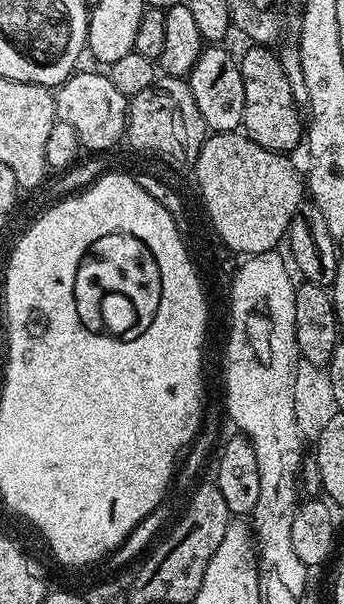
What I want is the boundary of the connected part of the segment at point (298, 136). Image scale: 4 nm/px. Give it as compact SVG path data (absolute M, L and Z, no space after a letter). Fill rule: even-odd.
M258 44L248 45L243 58L238 59L241 80L245 84L245 112L242 129L247 137L252 138L261 148L292 152L300 149L305 138L305 122L299 114L301 107L297 105L290 91L290 84L279 63L278 53L274 49Z

